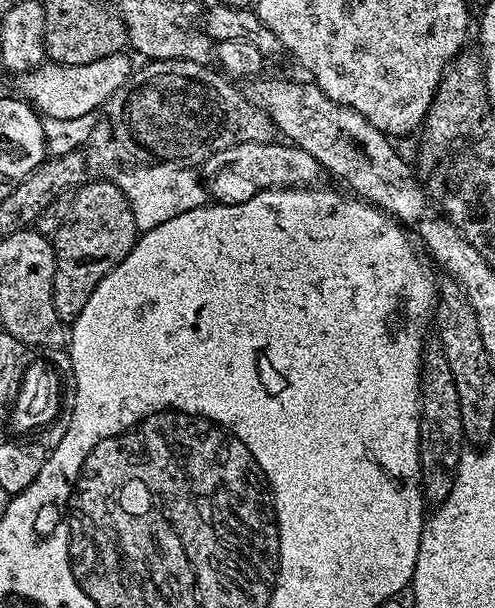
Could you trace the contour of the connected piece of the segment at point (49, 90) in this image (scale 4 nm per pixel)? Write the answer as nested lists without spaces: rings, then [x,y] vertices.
[[[126,52],[114,53],[105,59],[80,65],[44,63],[28,73],[18,74],[18,96],[30,103],[44,118],[52,121],[72,121],[90,117],[128,81],[133,72]]]

